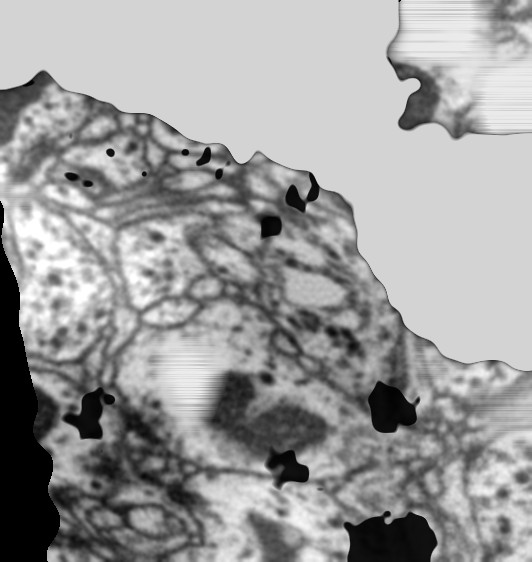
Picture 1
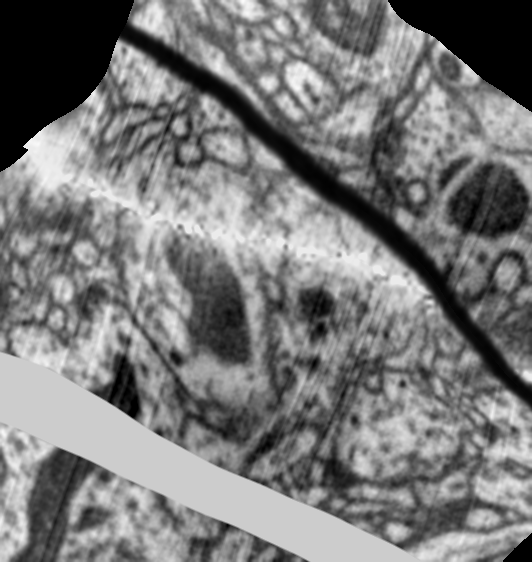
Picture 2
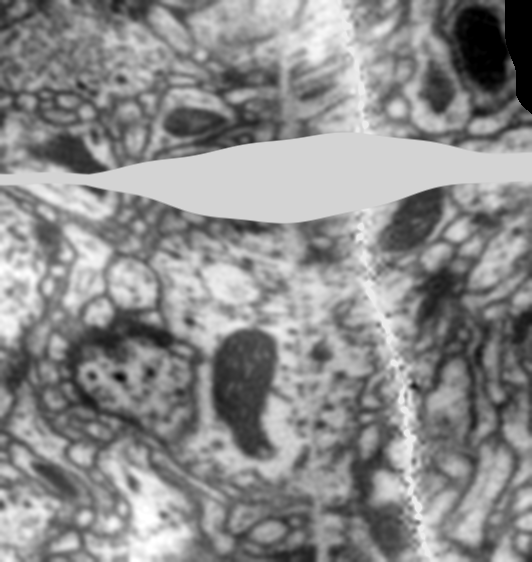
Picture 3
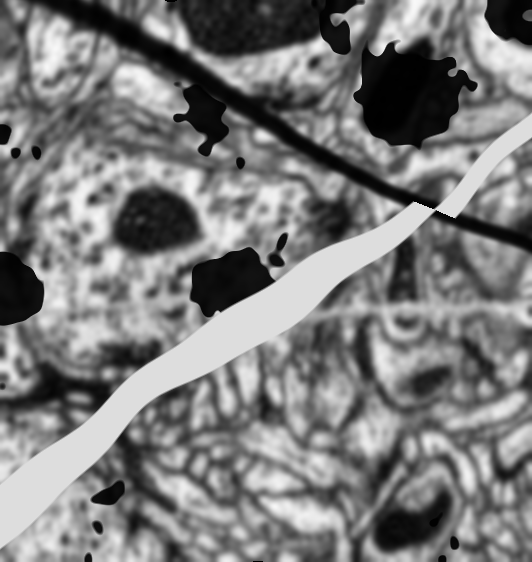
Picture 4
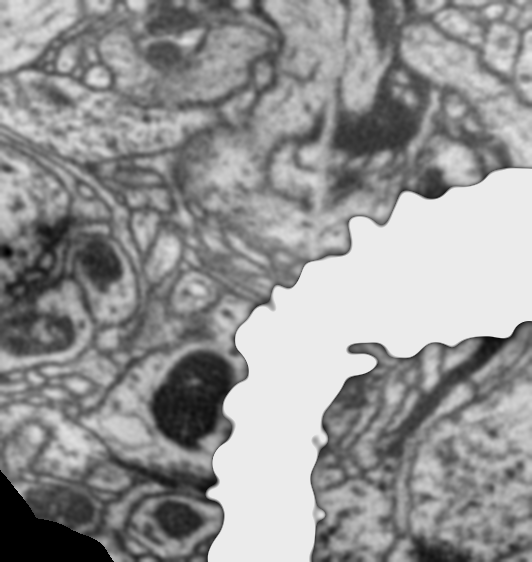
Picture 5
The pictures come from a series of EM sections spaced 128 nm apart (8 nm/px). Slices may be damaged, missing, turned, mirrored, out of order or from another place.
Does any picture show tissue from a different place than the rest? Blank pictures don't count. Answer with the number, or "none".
none

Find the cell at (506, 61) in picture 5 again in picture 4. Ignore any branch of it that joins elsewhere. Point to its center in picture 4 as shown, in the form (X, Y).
(490, 531)

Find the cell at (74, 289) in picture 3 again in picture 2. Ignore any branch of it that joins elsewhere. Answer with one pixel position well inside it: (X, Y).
(225, 146)

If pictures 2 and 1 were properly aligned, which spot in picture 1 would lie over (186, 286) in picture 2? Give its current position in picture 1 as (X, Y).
(240, 407)

